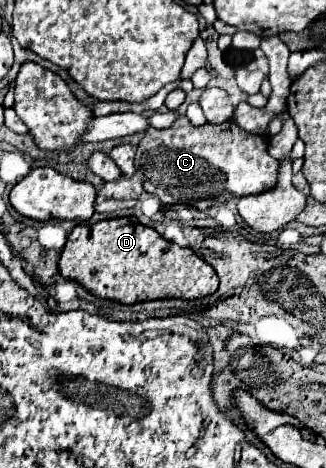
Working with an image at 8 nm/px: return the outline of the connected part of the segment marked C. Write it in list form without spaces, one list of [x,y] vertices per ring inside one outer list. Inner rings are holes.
[[[180,116],[170,128],[148,128],[136,148],[136,172],[142,176],[144,190],[158,196],[162,204],[188,204],[202,212],[232,198],[244,198],[272,190],[278,182],[280,162],[268,154],[268,138],[262,134],[244,132],[234,120],[224,124],[194,126],[186,116]]]

